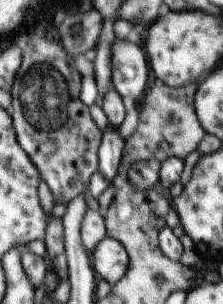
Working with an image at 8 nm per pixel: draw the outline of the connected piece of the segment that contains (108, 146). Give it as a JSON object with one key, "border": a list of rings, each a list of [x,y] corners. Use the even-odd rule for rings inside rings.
{"border":[[[106,125],[102,133],[102,144],[98,150],[98,172],[105,179],[111,181],[118,174],[119,164],[121,162],[125,139],[121,137],[118,126]]]}

